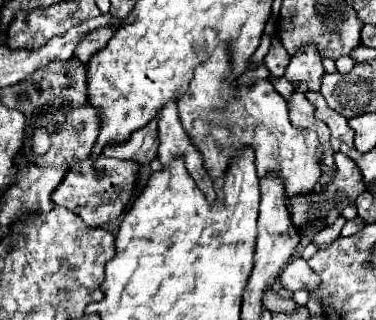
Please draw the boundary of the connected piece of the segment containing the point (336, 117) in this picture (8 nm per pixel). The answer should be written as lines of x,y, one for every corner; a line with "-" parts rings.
306,92
306,98
316,106
316,118
328,124
332,132
330,144
334,152
340,150
340,144
354,144
354,134
352,134
352,128
348,126
348,120
342,114
336,114
332,108
328,108
320,92

